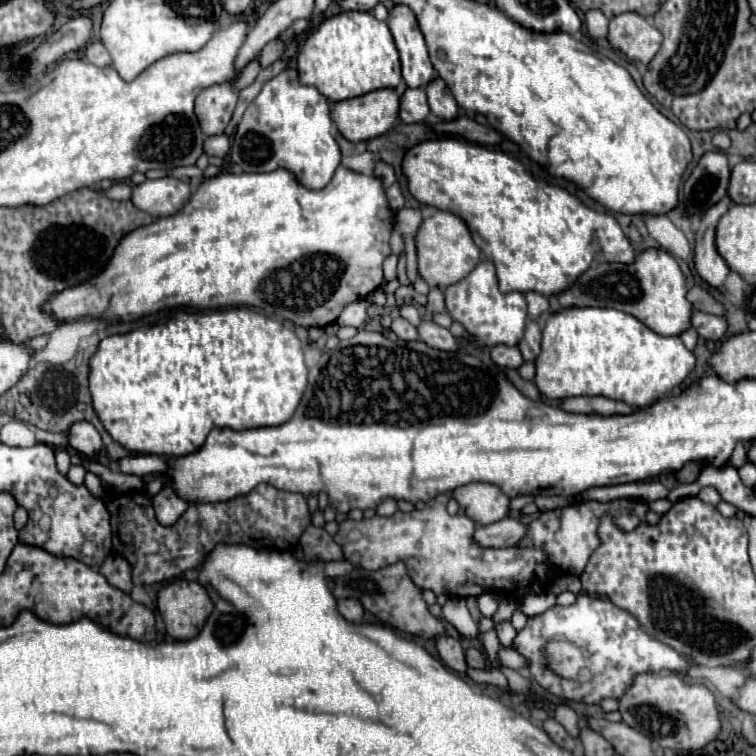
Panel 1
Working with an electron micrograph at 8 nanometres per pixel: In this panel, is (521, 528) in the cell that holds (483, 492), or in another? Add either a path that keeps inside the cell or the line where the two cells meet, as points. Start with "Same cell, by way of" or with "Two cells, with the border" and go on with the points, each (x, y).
Two cells, with the border (477, 525), (490, 525), (491, 523), (501, 521), (501, 519), (505, 519), (505, 517), (508, 517), (512, 514)

